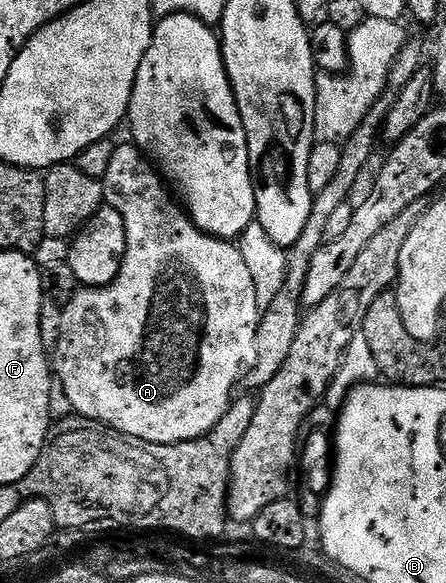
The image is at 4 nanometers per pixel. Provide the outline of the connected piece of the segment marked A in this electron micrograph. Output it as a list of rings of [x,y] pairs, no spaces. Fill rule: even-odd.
[[[116,145],[113,161],[109,164],[109,172],[105,172],[101,181],[106,205],[121,212],[121,220],[125,220],[125,236],[127,237],[125,260],[121,264],[121,272],[108,286],[80,288],[76,290],[71,301],[63,306],[61,340],[53,352],[53,370],[57,375],[58,385],[62,386],[65,396],[69,396],[69,404],[76,415],[79,413],[81,417],[91,421],[88,423],[102,424],[132,440],[149,442],[153,446],[172,446],[178,442],[202,438],[210,434],[213,427],[221,420],[221,416],[227,411],[228,406],[231,405],[233,401],[231,389],[240,385],[245,367],[255,357],[254,340],[257,338],[261,307],[257,300],[257,292],[253,288],[253,279],[245,266],[245,260],[242,259],[238,245],[234,241],[215,238],[211,234],[206,234],[204,230],[198,230],[191,221],[190,214],[173,197],[168,183],[160,177],[156,167],[138,146]],[[226,282],[239,282],[239,290],[243,293],[244,322],[217,322],[215,320],[213,294],[217,293]]]

